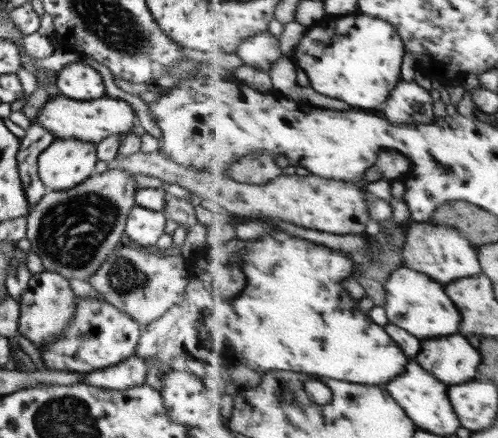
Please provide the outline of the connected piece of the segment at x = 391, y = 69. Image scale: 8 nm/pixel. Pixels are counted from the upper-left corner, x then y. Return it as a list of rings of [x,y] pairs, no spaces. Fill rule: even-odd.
[[[350,14],[348,18],[341,16],[334,22],[332,18],[326,18],[326,30],[324,28],[309,29],[293,57],[305,72],[310,74],[314,88],[326,96],[346,100],[352,106],[358,108],[378,108],[392,96],[392,90],[402,82],[402,66],[406,58],[406,44],[396,30],[394,24],[388,20],[380,20],[380,17],[364,14]]]

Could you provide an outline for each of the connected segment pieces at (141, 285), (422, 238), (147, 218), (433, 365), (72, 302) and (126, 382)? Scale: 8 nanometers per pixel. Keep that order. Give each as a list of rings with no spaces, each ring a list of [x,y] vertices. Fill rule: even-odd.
[[[122,246],[113,250],[88,282],[103,294],[106,302],[144,326],[160,319],[174,305],[185,302],[189,282],[185,259],[184,256],[163,256],[155,249],[148,252],[148,248]]]
[[[413,221],[409,225],[404,239],[405,260],[408,262],[408,266],[416,268],[418,272],[424,272],[424,274],[432,276],[434,280],[450,284],[454,280],[466,278],[466,276],[482,274],[480,256],[478,256],[476,246],[458,228],[434,226],[434,224],[418,224],[418,221]]]
[[[135,205],[127,216],[126,236],[141,247],[150,246],[153,248],[160,236],[165,233],[167,219],[163,211],[148,210]]]
[[[462,334],[424,342],[420,364],[448,384],[464,384],[480,374],[482,354]]]
[[[43,271],[31,276],[28,290],[22,293],[19,302],[18,332],[28,338],[38,349],[65,332],[76,313],[77,296],[71,290],[68,279],[56,272]]]
[[[132,355],[114,366],[86,373],[82,384],[104,390],[127,390],[145,385],[148,369],[147,360]]]

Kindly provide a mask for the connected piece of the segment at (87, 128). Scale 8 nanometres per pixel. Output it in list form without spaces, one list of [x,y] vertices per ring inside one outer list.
[[[64,95],[50,98],[40,109],[34,123],[53,132],[56,139],[76,139],[89,143],[102,142],[112,134],[122,135],[135,125],[135,111],[127,101],[104,96],[96,100],[72,100]]]

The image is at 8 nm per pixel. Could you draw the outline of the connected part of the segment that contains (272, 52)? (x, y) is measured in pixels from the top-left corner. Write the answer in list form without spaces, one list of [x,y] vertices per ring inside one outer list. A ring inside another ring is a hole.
[[[266,31],[262,36],[258,35],[243,42],[238,51],[240,63],[255,66],[266,71],[271,71],[274,65],[284,57],[282,41],[280,36]]]

